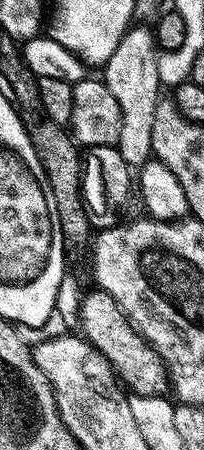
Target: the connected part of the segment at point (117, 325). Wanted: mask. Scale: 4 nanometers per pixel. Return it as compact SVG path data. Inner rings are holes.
M91 290L79 308L79 324L83 327L81 329L83 339L95 347L95 351L104 357L120 383L131 388L130 391L134 395L153 396L164 393L168 389L168 369L163 360L154 348L147 345L140 337L108 292Z

